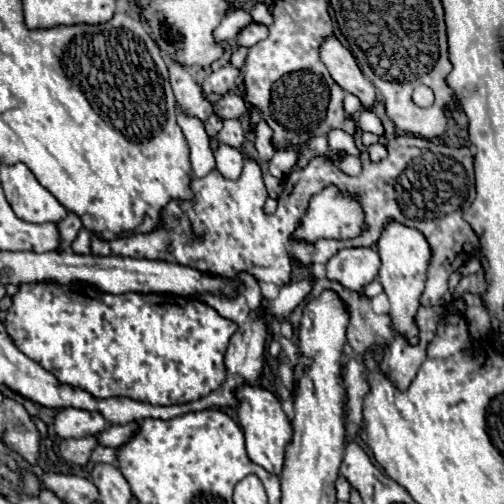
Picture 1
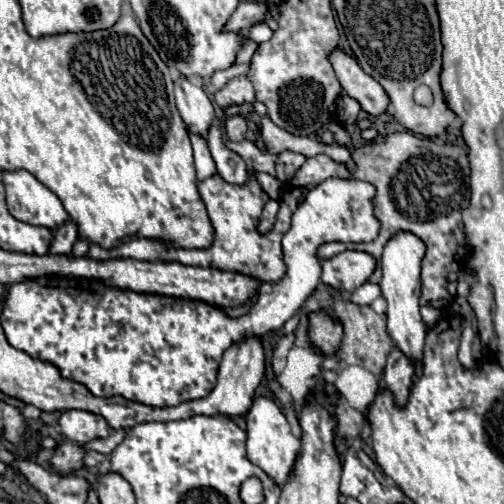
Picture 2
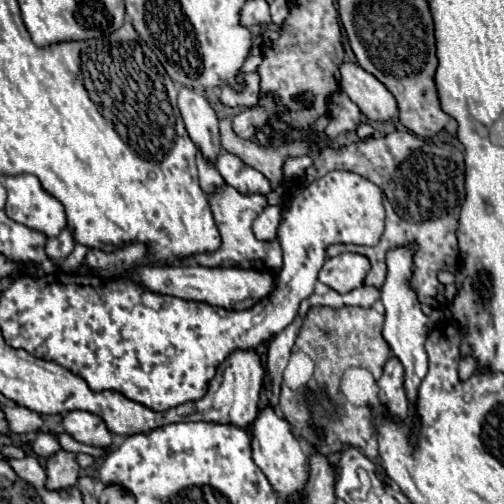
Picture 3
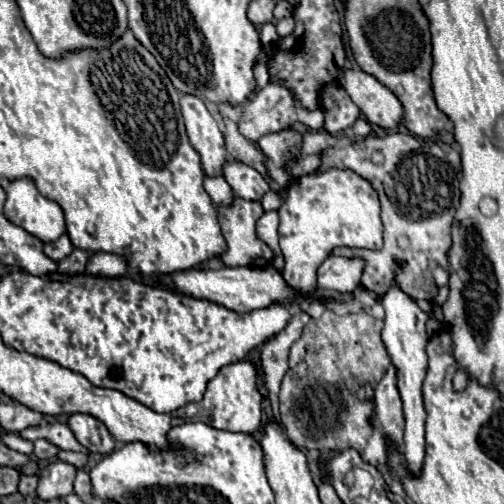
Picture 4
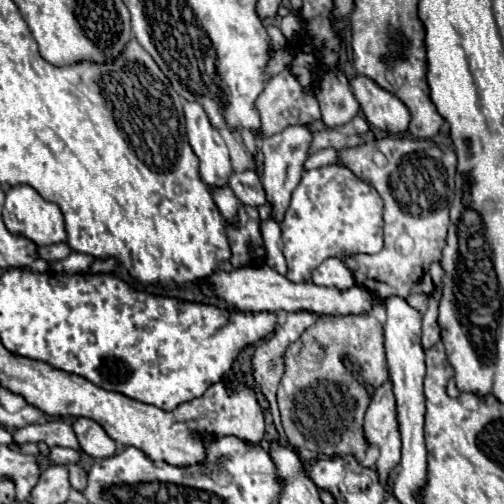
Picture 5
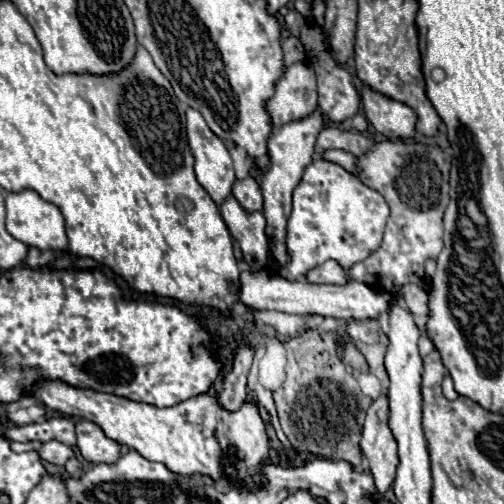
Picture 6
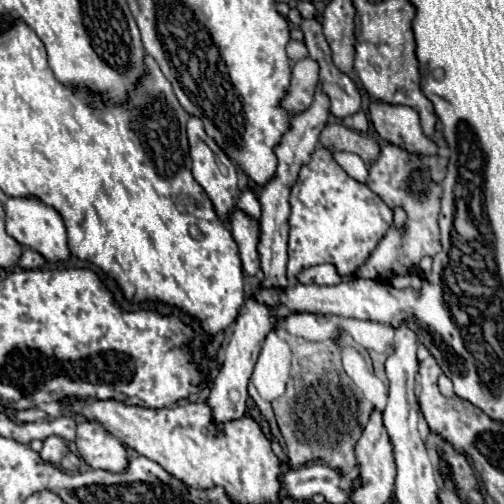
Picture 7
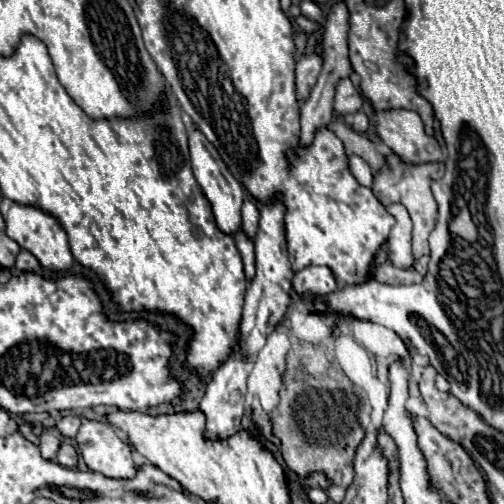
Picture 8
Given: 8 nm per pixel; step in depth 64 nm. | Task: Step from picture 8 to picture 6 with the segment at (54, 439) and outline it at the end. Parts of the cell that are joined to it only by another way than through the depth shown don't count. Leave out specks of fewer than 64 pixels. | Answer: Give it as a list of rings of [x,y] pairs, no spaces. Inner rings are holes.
[[[56,440],[42,444],[42,447],[38,450],[38,454],[42,456],[44,460],[48,460],[50,464],[56,464],[56,466],[64,466],[66,460],[70,460],[70,458],[74,456],[74,452],[72,452],[70,446],[60,444],[60,442],[56,442]]]

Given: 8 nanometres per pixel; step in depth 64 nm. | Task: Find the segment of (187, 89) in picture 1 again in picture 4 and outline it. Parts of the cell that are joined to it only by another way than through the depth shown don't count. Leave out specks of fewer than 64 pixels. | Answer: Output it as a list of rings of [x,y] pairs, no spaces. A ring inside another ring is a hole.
[[[192,94],[180,96],[180,108],[182,108],[190,144],[200,154],[204,172],[208,172],[208,176],[220,176],[222,164],[228,154],[224,148],[224,136],[214,116],[210,114],[202,98]]]

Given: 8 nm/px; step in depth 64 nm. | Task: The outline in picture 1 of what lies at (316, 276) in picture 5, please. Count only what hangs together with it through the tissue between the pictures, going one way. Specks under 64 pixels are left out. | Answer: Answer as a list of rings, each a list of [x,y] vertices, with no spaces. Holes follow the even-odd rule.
[[[344,248],[328,260],[328,278],[338,280],[350,290],[360,290],[370,284],[380,270],[376,248]]]

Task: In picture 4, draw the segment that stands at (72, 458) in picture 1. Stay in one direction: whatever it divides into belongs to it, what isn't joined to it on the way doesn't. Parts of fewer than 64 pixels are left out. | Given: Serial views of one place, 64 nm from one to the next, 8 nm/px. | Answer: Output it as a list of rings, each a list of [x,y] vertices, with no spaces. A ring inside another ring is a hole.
[[[56,458],[42,470],[36,492],[42,500],[54,500],[56,496],[66,496],[68,492],[72,492],[74,478],[76,478],[76,466]]]

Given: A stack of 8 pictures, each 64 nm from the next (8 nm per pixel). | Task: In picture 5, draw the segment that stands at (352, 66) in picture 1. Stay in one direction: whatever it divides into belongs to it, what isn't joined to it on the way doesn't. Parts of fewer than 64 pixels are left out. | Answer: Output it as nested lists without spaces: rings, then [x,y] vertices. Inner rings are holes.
[[[356,74],[350,80],[350,90],[372,126],[390,134],[404,132],[408,128],[410,122],[408,108],[392,92],[380,88],[368,76]]]

